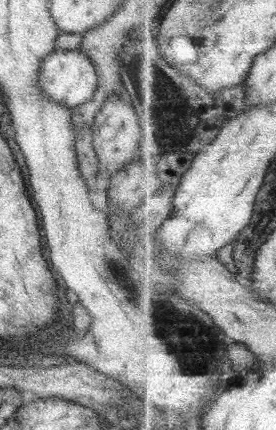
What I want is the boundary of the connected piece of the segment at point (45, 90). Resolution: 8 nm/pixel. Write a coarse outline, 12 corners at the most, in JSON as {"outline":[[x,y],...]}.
{"outline":[[78,48],[42,60],[38,88],[67,108],[91,100],[98,76]]}

